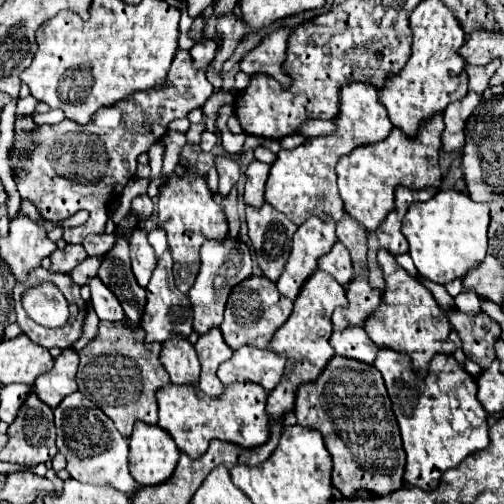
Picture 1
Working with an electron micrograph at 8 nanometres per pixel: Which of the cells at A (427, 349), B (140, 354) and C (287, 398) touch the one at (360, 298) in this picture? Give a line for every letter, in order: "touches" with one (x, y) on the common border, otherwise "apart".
A: touches (374, 311)
B: apart
C: touches (339, 308)

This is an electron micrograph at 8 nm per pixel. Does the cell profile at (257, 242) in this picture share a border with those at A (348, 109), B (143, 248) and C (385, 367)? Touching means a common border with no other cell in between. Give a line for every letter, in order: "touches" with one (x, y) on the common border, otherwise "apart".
A: touches (282, 213)
B: apart
C: apart

